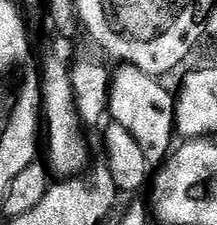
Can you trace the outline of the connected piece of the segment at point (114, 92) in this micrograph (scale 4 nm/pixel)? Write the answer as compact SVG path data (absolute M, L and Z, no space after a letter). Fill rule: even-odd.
M155 75L142 77L142 95L140 97L130 97L122 87L126 83L126 77L118 81L118 85L110 85L108 96L107 114L111 122L122 125L124 129L130 129L134 136L134 141L138 141L138 149L146 157L149 165L163 165L168 162L169 155L174 150L174 142L177 138L176 131L176 97L170 90L163 87L161 80Z

